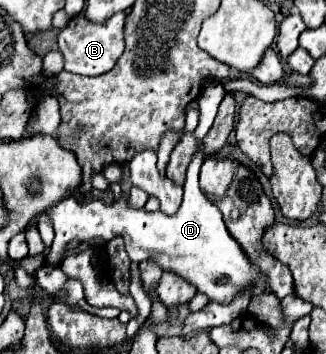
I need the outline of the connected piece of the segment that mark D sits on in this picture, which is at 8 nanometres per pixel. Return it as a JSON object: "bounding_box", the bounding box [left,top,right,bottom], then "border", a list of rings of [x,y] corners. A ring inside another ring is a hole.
{"bounding_box":[46,154,268,304],"border":[[[196,154],[196,158],[188,166],[188,176],[184,184],[184,200],[182,206],[174,216],[166,216],[162,212],[144,212],[128,208],[128,194],[124,192],[120,200],[114,204],[104,204],[102,200],[92,202],[80,202],[74,196],[66,196],[60,202],[46,208],[46,216],[50,218],[56,238],[50,246],[48,264],[60,266],[60,260],[66,252],[66,246],[72,240],[110,240],[114,236],[124,236],[126,252],[134,264],[140,264],[142,260],[156,262],[164,272],[174,272],[182,278],[186,278],[190,284],[196,286],[198,292],[206,294],[212,302],[230,304],[238,294],[246,292],[252,296],[268,294],[268,276],[262,274],[262,270],[244,254],[242,246],[234,240],[234,236],[224,226],[222,214],[216,208],[212,200],[204,196],[204,192],[198,186],[198,174],[200,166],[204,162],[202,154]]]}

